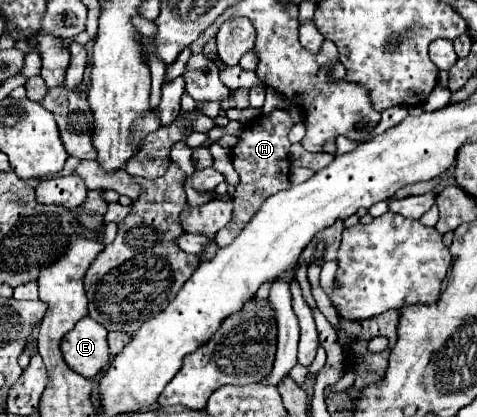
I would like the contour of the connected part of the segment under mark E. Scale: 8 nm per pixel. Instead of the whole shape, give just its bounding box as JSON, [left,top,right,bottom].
[60,316,110,378]

